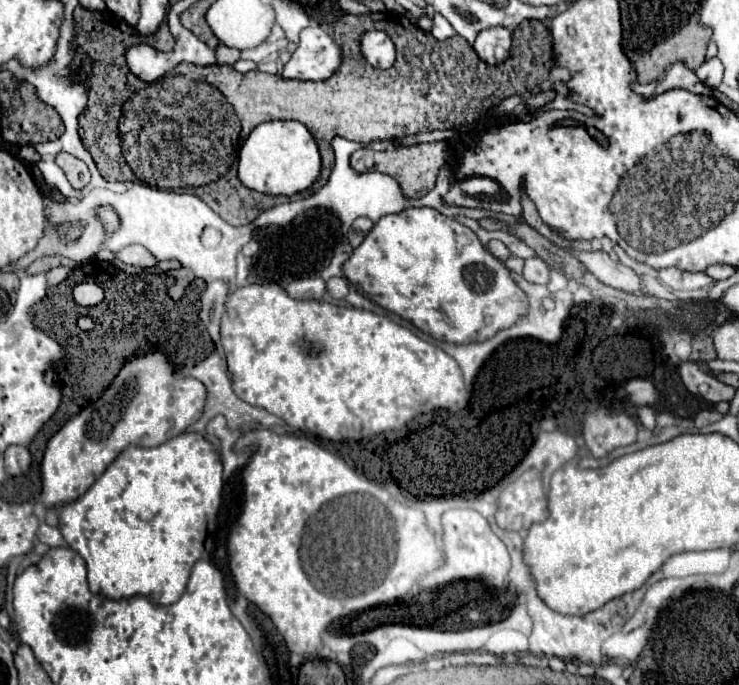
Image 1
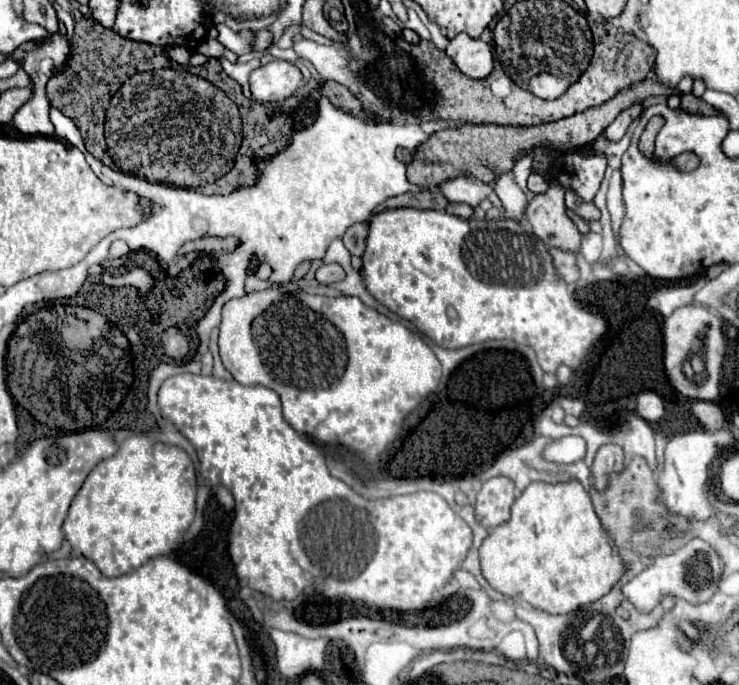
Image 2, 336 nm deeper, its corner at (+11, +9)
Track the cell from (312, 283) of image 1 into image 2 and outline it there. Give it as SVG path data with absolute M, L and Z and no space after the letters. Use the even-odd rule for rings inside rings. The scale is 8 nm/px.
M322 264L316 270L316 280L322 284L332 284L332 282L338 282L342 278L344 278L344 270L338 264Z

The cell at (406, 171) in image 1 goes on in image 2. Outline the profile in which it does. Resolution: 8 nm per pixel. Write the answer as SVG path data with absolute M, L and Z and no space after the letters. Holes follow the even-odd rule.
M646 78L642 82L632 84L630 88L620 90L614 98L610 98L608 102L596 106L596 108L588 108L586 112L574 114L570 118L562 118L556 122L546 122L546 124L536 124L536 126L498 126L498 124L464 124L458 128L446 128L446 130L438 130L434 132L424 144L418 146L414 160L408 164L408 180L412 184L418 184L420 188L428 188L434 190L438 188L442 182L460 176L460 174L470 174L490 186L494 186L496 182L496 170L500 170L502 174L512 170L512 158L520 152L520 150L530 150L534 146L550 146L554 150L566 152L570 148L580 148L590 144L604 128L608 128L608 124L624 110L628 108L628 104L646 100L648 96L658 96L658 92L678 92L682 94L682 108L688 112L700 112L704 116L710 114L722 114L720 110L716 110L714 106L710 106L708 102L704 102L702 98L696 98L694 94L684 94L678 88L670 88L664 86L662 82L654 80L654 78Z

